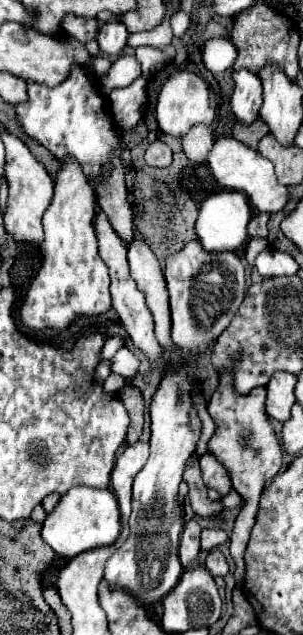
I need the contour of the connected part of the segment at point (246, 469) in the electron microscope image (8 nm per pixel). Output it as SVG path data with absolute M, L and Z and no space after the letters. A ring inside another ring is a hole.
M225 367L219 375L219 385L207 405L207 411L211 419L215 421L215 431L207 443L207 449L211 455L215 455L221 465L231 475L233 489L243 497L241 513L237 515L233 535L231 535L231 555L237 563L235 579L237 583L243 583L243 551L249 541L251 529L255 525L255 515L259 507L259 497L265 485L279 473L281 461L283 461L283 449L279 445L279 439L275 435L275 429L271 425L271 419L265 411L265 387L255 387L247 395L239 395L233 385L233 369Z

